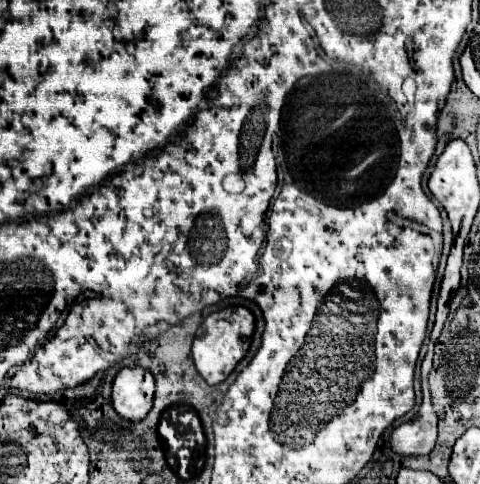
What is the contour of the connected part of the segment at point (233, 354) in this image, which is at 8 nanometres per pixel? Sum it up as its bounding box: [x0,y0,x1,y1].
[192,307,254,385]

